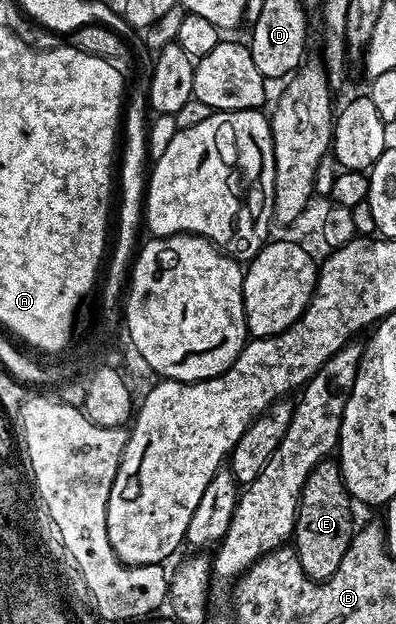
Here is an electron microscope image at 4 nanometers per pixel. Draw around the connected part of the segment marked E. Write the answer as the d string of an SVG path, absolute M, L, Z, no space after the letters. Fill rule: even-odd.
M332 459L318 462L300 492L294 532L298 563L302 563L302 571L306 571L312 581L325 581L338 571L338 563L342 563L342 555L346 555L348 544L352 542L352 508L354 502L344 486L339 464Z

